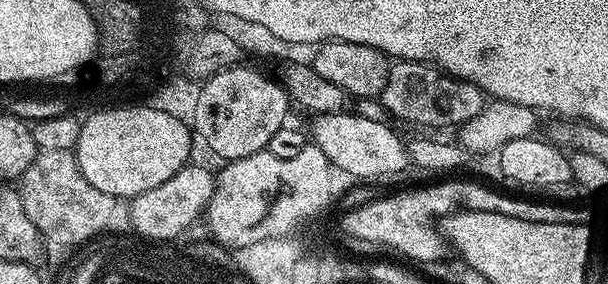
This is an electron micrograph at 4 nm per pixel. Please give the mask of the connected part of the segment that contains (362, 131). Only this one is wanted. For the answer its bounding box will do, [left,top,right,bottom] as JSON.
[312,112,407,180]

